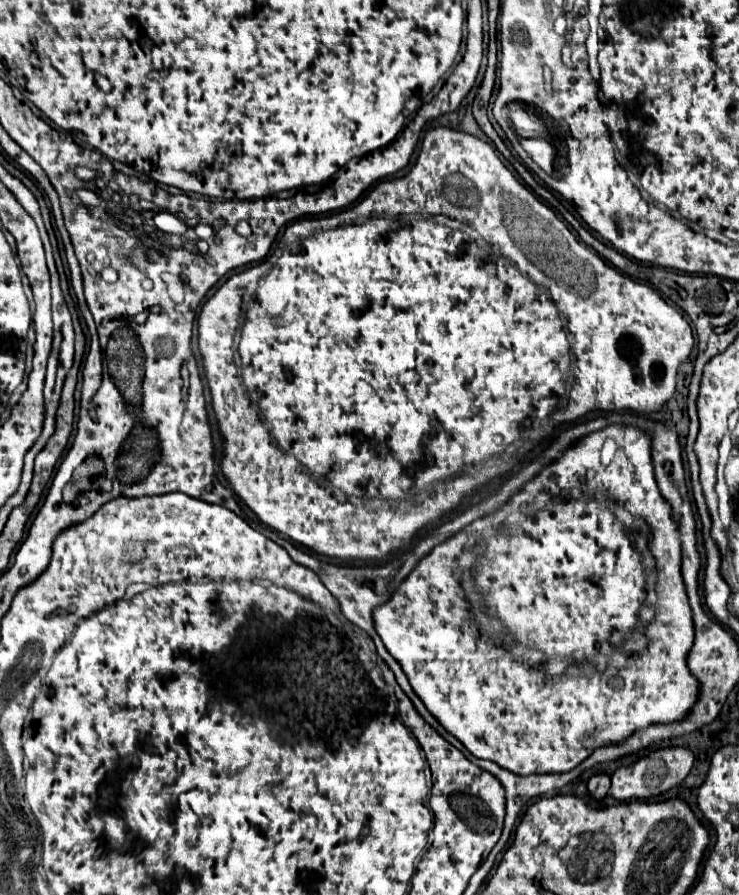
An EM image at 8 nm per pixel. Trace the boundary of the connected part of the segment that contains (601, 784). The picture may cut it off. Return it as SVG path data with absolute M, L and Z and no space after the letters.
M597 774L597 776L591 776L589 782L587 782L587 788L589 788L589 794L595 796L597 800L601 800L609 788L611 788L611 778L609 774Z

